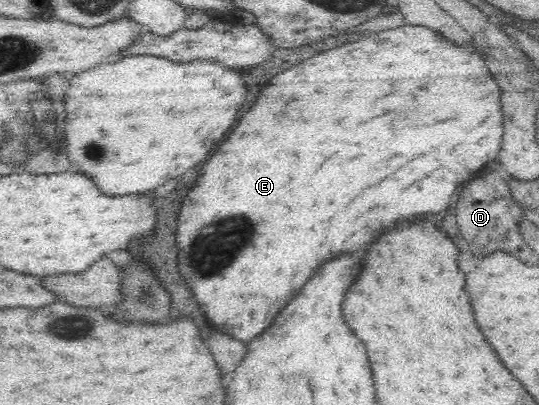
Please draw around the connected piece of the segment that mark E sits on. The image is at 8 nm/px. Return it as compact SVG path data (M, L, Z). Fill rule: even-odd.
M401 26L401 28L377 32L377 34L373 34L371 38L363 38L363 40L357 40L357 42L353 42L353 44L343 44L343 46L339 46L339 48L335 48L335 50L329 50L329 52L323 52L323 54L319 54L319 56L313 56L313 58L309 58L309 60L305 60L305 62L301 62L301 64L297 64L297 66L293 66L293 68L289 68L289 70L285 70L285 72L273 76L273 78L271 78L271 84L261 90L261 96L259 96L257 102L251 106L251 110L247 112L247 116L243 116L241 122L239 122L239 126L235 126L235 130L229 134L229 140L227 140L227 142L219 148L219 152L207 162L203 176L197 180L197 184L193 186L193 190L189 192L189 196L185 198L185 202L183 202L183 206L181 206L179 228L177 228L179 270L181 270L183 278L185 278L185 282L191 286L195 298L199 300L199 306L201 306L201 302L203 302L203 312L207 314L207 316L205 316L207 322L211 322L217 330L223 330L223 332L231 334L231 336L237 338L237 340L251 342L257 334L261 334L265 328L271 326L271 322L277 318L277 312L279 312L293 296L299 294L299 290L303 288L303 284L313 276L313 272L315 272L325 260L329 260L329 258L335 256L335 254L341 254L341 252L355 252L355 250L367 246L373 238L381 236L385 230L391 230L393 224L396 225L399 218L403 218L404 222L408 222L410 220L407 220L407 218L411 218L411 216L415 216L415 214L423 214L423 212L443 212L443 210L447 208L447 204L451 202L453 192L455 192L463 182L467 182L475 172L479 172L481 168L485 168L487 164L491 164L491 162L495 162L495 160L499 158L501 140L503 140L503 110L501 110L501 92L499 92L499 86L497 86L497 82L493 80L493 76L489 74L489 68L487 68L485 60L483 60L483 58L479 56L479 52L475 52L475 48L469 46L469 44L457 46L457 44L449 42L445 36L439 36L437 32L433 32L431 28L425 28L425 26Z

